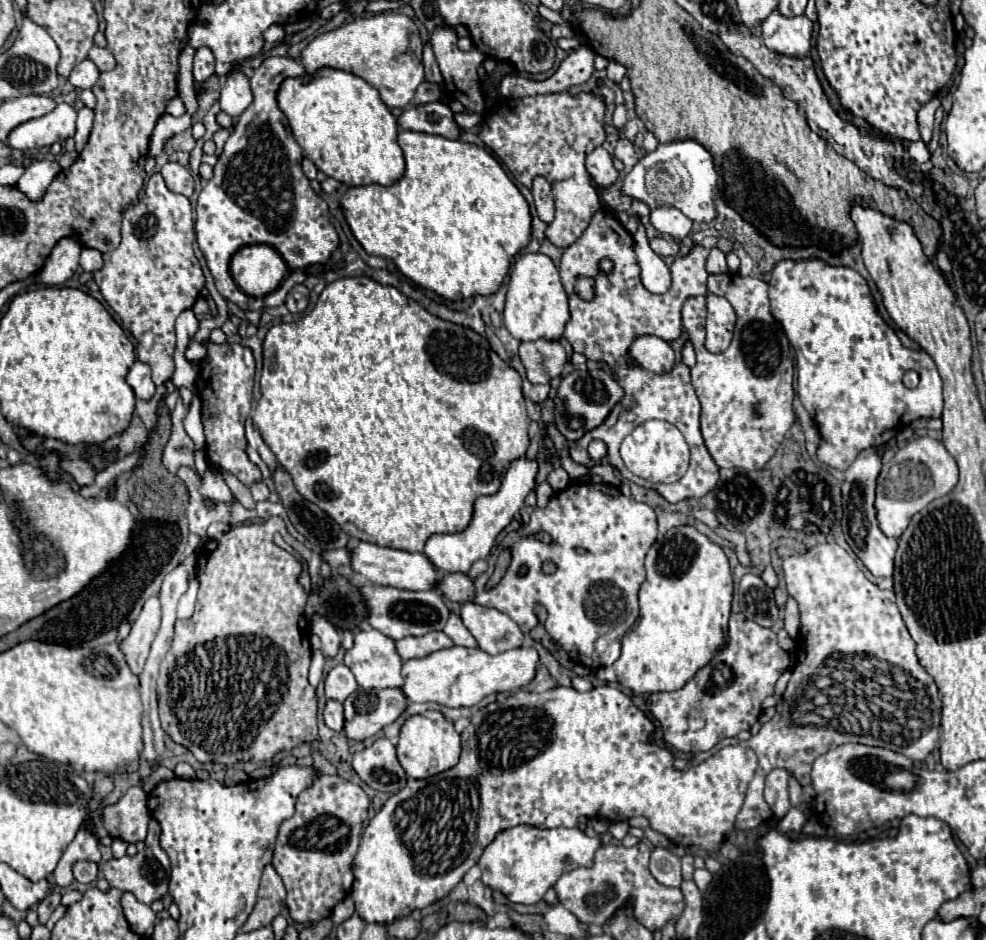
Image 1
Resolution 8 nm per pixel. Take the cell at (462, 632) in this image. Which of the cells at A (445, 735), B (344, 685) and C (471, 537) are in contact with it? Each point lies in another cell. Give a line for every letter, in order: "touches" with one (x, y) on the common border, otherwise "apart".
A: apart
B: apart
C: apart

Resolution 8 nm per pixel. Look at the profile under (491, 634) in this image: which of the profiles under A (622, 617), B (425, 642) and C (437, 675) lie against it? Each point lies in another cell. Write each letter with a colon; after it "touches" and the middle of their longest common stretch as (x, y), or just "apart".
A: touches (503, 613)
B: apart
C: touches (498, 653)

